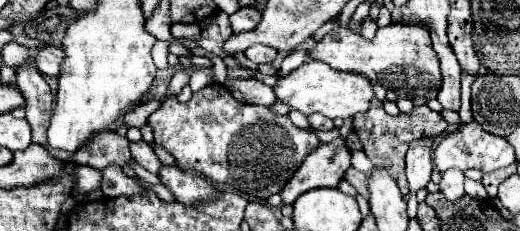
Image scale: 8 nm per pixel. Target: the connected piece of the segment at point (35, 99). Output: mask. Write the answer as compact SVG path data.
M29 62L16 68L16 74L16 86L26 100L26 120L32 126L32 142L40 142L44 146L44 130L48 130L48 118L52 114L50 86Z

